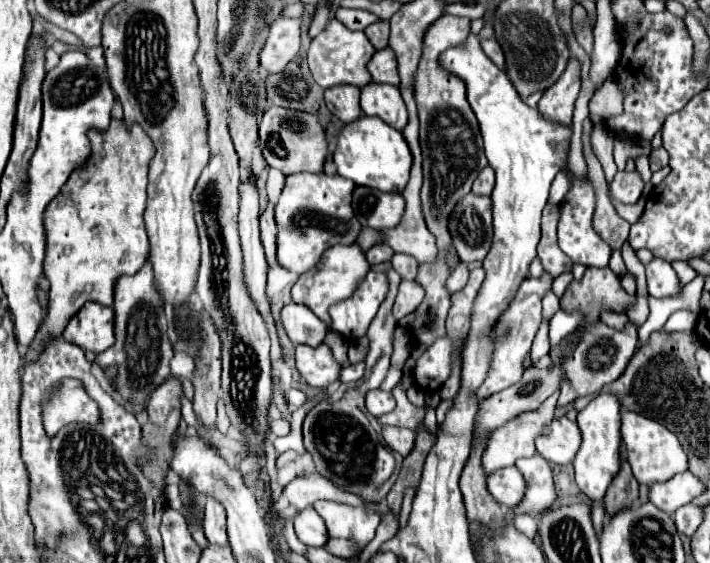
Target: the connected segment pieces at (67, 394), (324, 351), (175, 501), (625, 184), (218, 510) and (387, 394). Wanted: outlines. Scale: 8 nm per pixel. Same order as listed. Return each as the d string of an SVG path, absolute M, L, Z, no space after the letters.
M65 379L61 389L43 409L43 423L49 437L55 437L59 429L69 423L95 423L101 421L97 403L87 397L79 379Z
M325 343L319 347L297 345L297 369L311 387L319 389L327 389L339 375L339 365Z
M169 473L168 479L168 485L166 486L164 491L167 499L167 505L174 510L180 510L183 508L179 490L181 479L176 476L176 474L172 473Z
M621 171L615 175L613 183L609 185L611 189L611 197L619 203L625 203L625 205L633 205L639 201L641 193L643 193L643 181L639 177L639 173L627 173L627 171Z
M205 497L205 517L203 517L203 529L209 543L225 545L227 543L227 513L223 509L221 501L215 501L213 497Z
M373 389L367 393L367 411L373 417L381 417L383 413L389 413L395 409L395 397L391 395L391 391L383 391L383 389Z

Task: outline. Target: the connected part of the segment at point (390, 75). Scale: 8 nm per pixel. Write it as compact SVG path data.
M385 47L383 51L377 51L371 61L367 63L367 69L371 73L371 79L375 83L389 83L389 85L399 85L399 75L397 75L397 61L395 53L391 47Z

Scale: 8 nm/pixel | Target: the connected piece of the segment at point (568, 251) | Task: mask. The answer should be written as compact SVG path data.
M565 163L561 169L567 177L571 177L571 189L567 191L565 199L561 201L561 215L559 215L559 247L565 255L573 259L573 263L581 263L585 267L607 267L611 259L611 247L605 243L599 233L593 229L593 213L595 213L595 187L589 177L577 177L569 165Z

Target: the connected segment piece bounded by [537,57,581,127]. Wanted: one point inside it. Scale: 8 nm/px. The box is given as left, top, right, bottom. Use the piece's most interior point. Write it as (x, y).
(556, 105)

